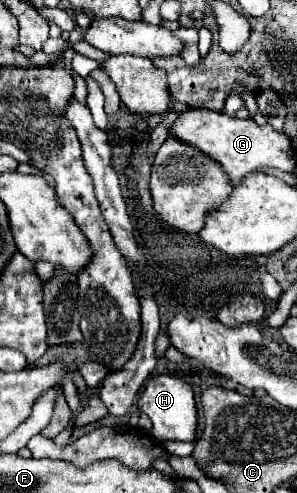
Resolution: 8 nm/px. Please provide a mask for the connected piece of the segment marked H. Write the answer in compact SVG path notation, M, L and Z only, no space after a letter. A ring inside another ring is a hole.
M157 374L149 378L141 398L139 398L139 410L145 412L151 422L151 436L159 442L165 440L179 440L179 442L193 442L197 434L197 406L193 398L193 388L183 378L175 378L169 374Z

